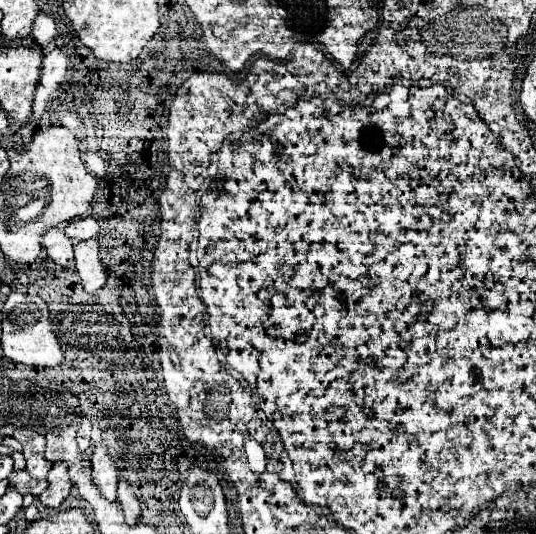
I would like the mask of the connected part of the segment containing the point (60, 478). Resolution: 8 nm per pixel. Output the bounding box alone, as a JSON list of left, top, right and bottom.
[39,463,69,507]

